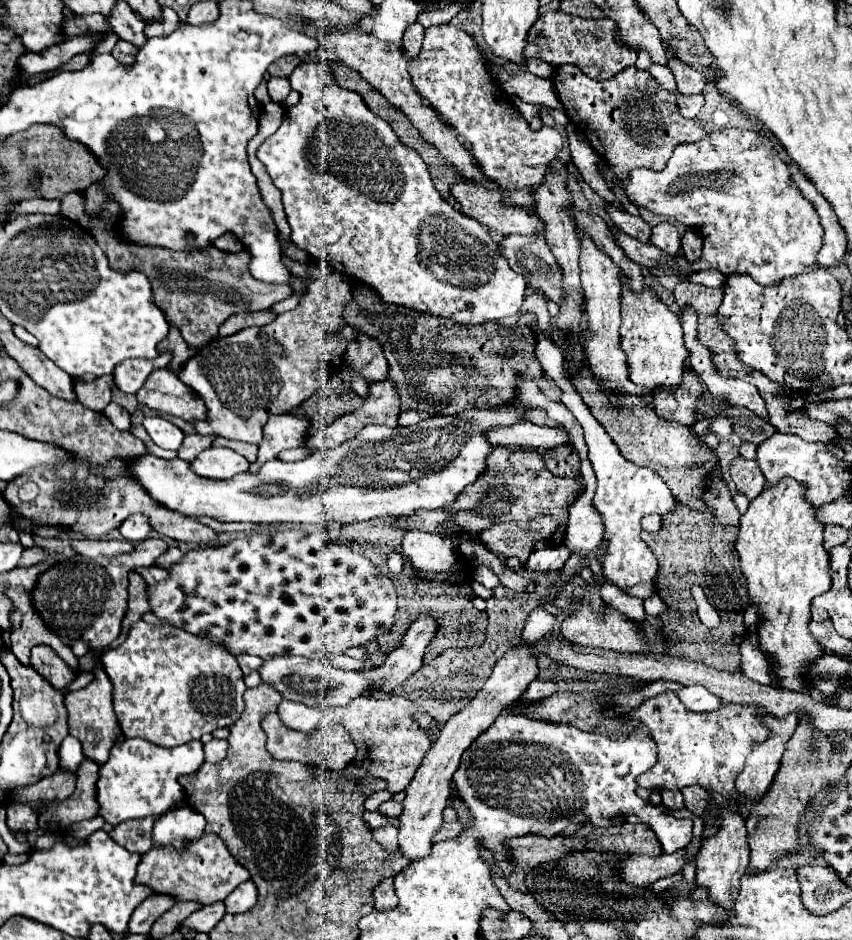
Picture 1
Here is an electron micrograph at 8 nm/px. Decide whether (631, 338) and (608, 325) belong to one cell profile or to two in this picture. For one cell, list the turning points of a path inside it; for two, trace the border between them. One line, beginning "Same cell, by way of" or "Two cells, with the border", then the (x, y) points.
Two cells, with the border (621, 273), (621, 326), (619, 329), (621, 347), (627, 358), (630, 380), (638, 386), (646, 387), (652, 394)

